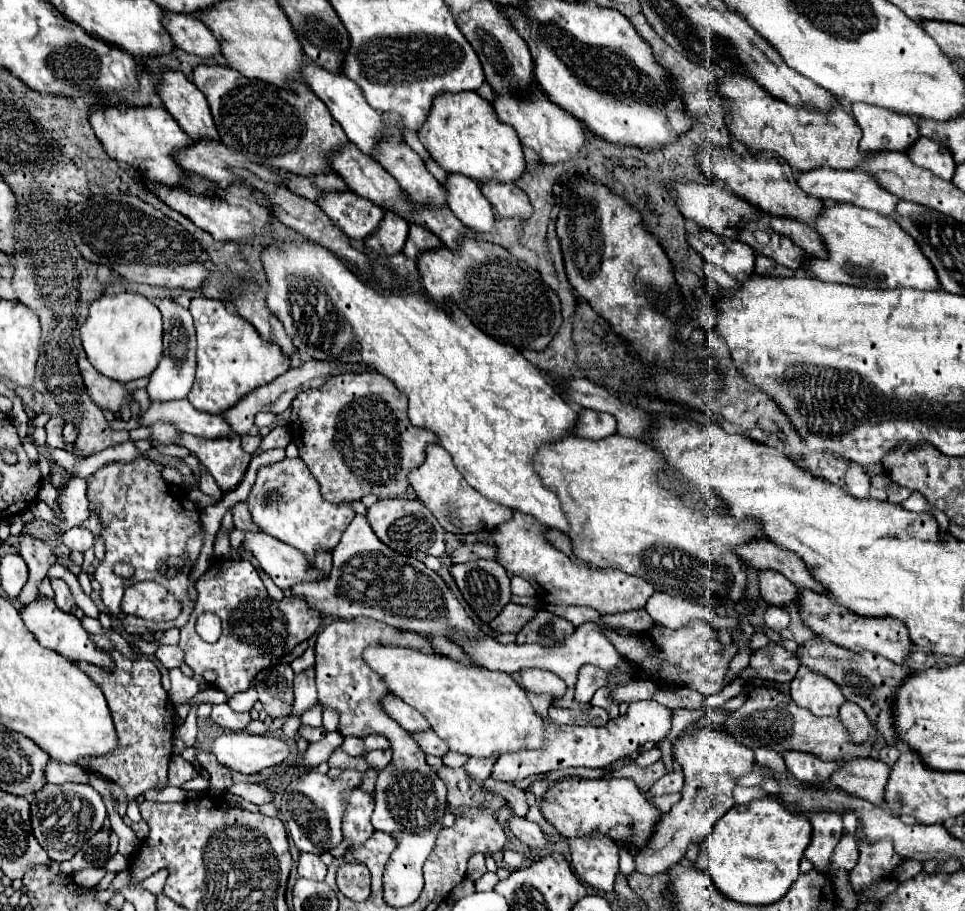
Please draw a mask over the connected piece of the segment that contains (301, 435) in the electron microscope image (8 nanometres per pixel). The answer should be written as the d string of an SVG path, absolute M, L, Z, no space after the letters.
M374 370L332 376L322 388L302 390L294 398L290 434L300 450L300 458L318 480L324 500L338 504L344 500L360 500L366 494L374 494L378 498L398 498L408 490L408 472L424 462L426 446L438 444L438 438L424 428L412 426L406 410L406 394L400 392L394 382Z

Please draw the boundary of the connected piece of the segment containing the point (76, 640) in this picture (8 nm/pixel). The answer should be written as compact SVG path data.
M40 598L38 602L32 602L28 604L28 608L22 608L20 612L26 628L34 634L34 638L40 642L40 646L44 648L50 648L58 654L62 654L64 658L72 660L72 662L90 662L90 664L96 664L104 670L112 670L114 668L114 658L112 658L112 652L106 652L106 650L100 650L96 648L96 644L92 642L90 634L84 630L82 622L74 616L74 614L66 614L62 610L58 610L58 606L54 604L54 600L50 598Z

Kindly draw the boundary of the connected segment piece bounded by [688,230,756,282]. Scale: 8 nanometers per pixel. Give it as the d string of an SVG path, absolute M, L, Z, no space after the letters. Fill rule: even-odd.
M700 230L696 236L688 234L688 238L692 248L696 248L708 262L718 264L736 282L744 282L754 274L756 254L752 248L748 248L748 244L718 238L714 232L706 230Z

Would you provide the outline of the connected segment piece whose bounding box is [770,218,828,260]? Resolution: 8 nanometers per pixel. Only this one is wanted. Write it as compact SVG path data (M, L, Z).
M770 218L770 228L786 238L790 238L794 244L798 244L798 248L802 248L808 256L812 258L826 258L828 250L822 242L822 236L818 236L816 228L810 224L802 224L796 220L776 220Z

